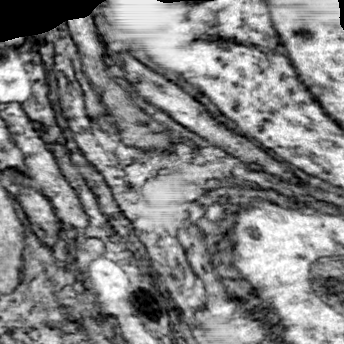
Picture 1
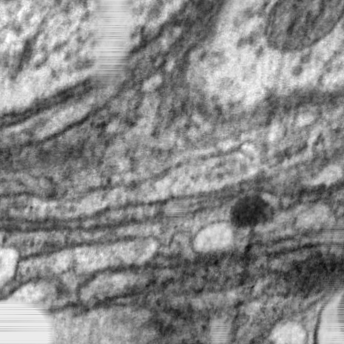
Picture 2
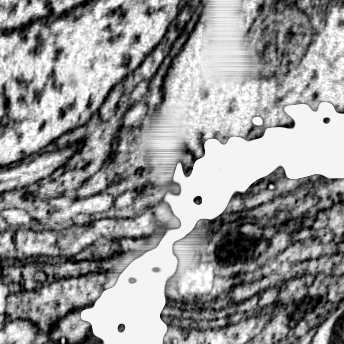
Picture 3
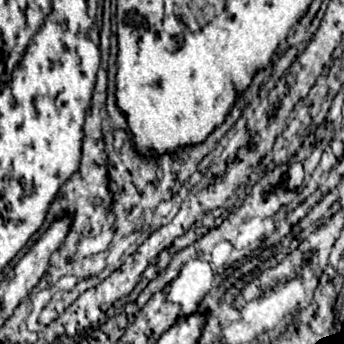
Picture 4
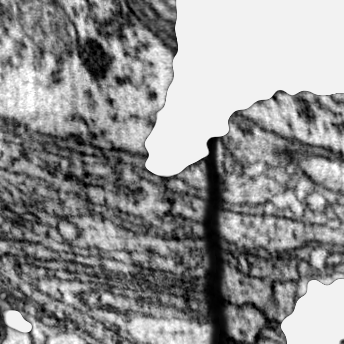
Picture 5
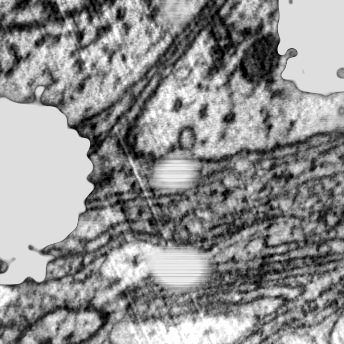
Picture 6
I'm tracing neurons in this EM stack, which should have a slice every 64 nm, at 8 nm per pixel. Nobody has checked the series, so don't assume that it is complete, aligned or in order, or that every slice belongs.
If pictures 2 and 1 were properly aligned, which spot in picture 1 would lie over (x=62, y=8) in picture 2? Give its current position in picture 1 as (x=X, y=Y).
(x=270, y=59)

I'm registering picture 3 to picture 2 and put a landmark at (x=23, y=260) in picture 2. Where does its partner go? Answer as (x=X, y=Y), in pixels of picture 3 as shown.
(x=11, y=297)

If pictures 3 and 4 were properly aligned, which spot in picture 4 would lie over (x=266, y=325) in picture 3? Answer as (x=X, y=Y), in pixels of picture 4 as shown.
(x=335, y=235)

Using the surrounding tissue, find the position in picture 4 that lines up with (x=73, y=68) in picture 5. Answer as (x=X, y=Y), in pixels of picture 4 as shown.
(x=204, y=38)

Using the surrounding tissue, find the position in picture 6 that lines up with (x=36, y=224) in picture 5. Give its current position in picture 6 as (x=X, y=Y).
(x=320, y=224)

